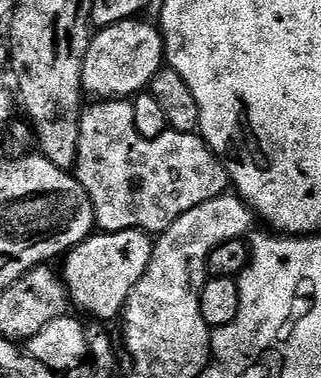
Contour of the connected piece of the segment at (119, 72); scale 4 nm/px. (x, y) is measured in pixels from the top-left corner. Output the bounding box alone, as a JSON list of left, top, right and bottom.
[83,18,165,98]

